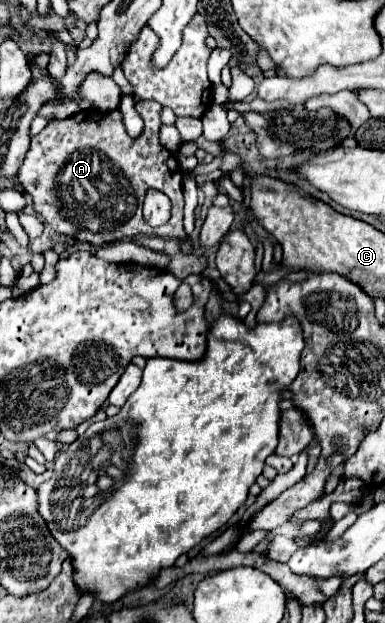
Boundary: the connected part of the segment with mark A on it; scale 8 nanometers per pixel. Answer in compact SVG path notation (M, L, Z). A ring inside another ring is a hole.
M152 100L136 104L146 128L138 140L126 134L122 114L82 110L66 120L52 120L40 134L32 138L30 152L18 172L18 182L32 196L34 210L52 226L54 232L70 236L92 246L112 240L132 238L136 234L156 234L186 240L184 232L184 194L182 168L158 140L162 106ZM150 190L162 190L172 200L172 218L158 228L144 224L142 202ZM122 222L122 224L118 224ZM116 226L116 228L114 228ZM112 230L112 232L110 232Z

